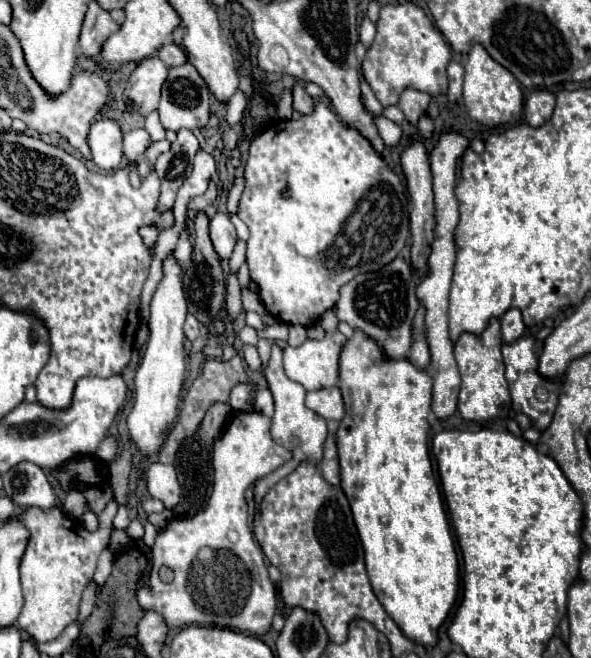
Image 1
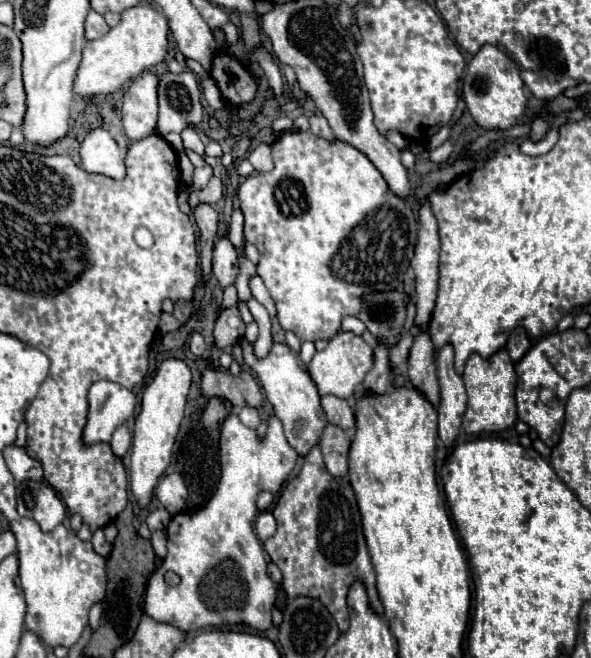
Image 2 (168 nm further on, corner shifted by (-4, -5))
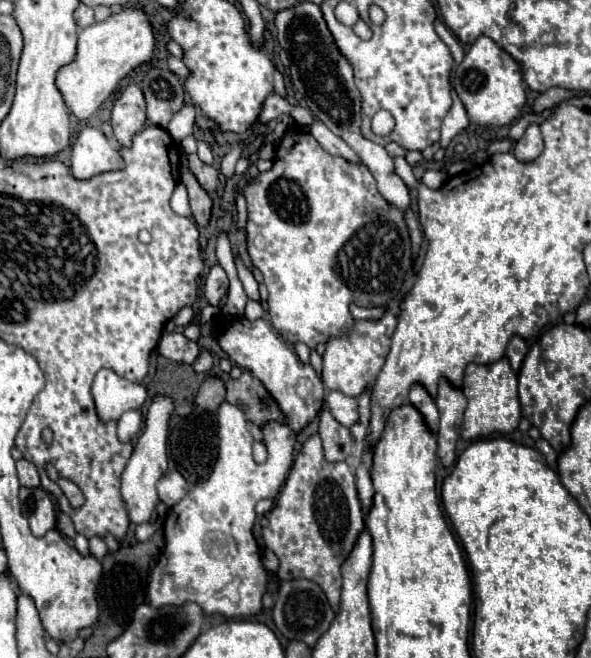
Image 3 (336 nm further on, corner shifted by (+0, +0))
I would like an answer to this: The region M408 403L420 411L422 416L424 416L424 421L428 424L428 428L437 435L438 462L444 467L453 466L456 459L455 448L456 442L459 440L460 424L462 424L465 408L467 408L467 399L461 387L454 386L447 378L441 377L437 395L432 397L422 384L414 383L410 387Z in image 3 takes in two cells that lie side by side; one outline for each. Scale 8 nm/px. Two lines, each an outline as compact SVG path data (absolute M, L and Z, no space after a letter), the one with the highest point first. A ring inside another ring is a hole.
M441 377L435 397L439 411L439 425L437 429L437 457L444 467L455 464L456 442L459 440L460 424L463 421L467 399L461 387L454 386Z
M414 383L410 387L409 404L412 404L424 416L428 428L437 435L439 425L439 411L436 406L435 397L432 397L422 384Z

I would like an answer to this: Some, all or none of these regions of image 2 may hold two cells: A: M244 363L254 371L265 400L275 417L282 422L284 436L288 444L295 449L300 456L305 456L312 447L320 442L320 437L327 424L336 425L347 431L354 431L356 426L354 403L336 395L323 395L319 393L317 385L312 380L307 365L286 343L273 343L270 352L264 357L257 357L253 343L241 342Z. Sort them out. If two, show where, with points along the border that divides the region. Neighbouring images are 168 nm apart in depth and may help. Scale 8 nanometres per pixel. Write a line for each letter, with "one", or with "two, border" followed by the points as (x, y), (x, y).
A: two, border (321, 396), (320, 404), (329, 423)

